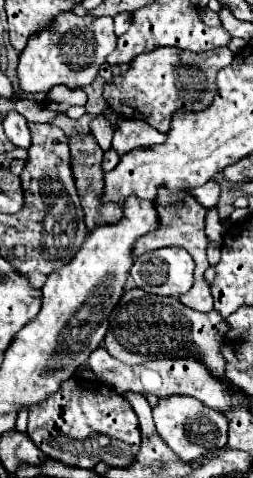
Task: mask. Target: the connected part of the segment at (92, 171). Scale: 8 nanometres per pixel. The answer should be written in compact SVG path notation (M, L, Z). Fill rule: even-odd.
M91 133L85 135L73 135L69 137L69 149L71 149L71 169L73 169L73 177L75 177L75 187L81 199L81 207L85 211L85 225L87 229L95 229L95 225L103 225L103 223L115 223L121 219L123 209L119 203L111 203L111 201L101 201L103 197L103 169L101 169L101 159L103 159L103 151L99 147L99 143L95 141L95 137Z

